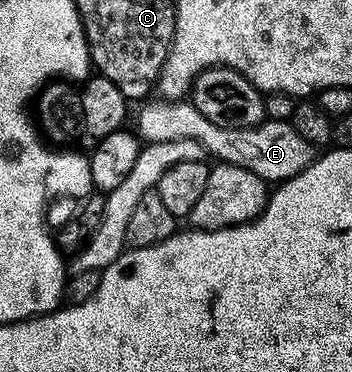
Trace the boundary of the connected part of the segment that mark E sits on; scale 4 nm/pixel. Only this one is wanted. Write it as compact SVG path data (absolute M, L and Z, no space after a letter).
M165 100L152 102L143 104L141 106L143 108L138 115L136 133L141 140L148 143L161 143L162 141L193 139L203 145L209 156L213 155L213 160L238 165L242 169L250 169L250 173L258 173L258 177L262 177L272 185L279 185L285 179L293 179L298 173L305 171L318 155L317 148L313 147L310 141L306 141L306 137L299 135L292 127L291 122L284 119L274 120L269 118L252 128L222 128L220 125L214 125L212 121L208 121L190 101Z

